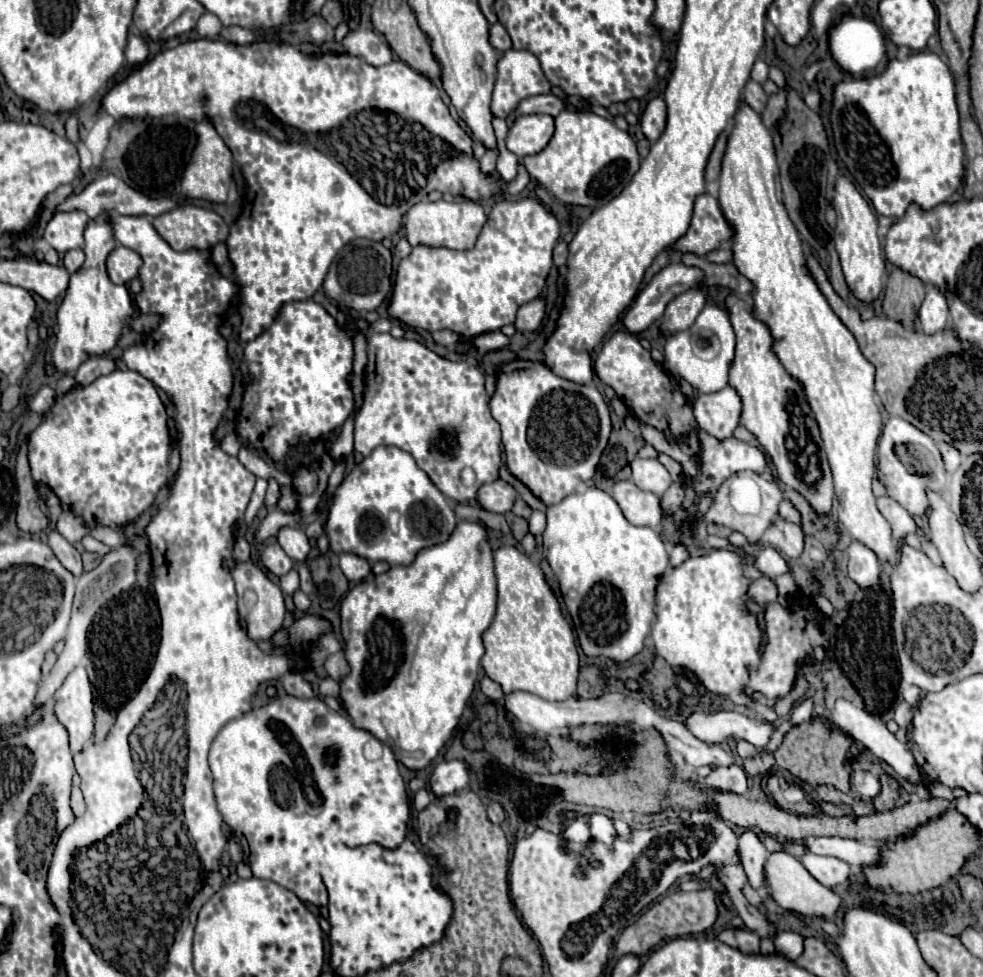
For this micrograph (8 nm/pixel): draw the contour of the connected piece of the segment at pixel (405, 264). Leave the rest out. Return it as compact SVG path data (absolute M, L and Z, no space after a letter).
M501 198L487 214L487 222L471 250L457 252L449 248L415 246L411 254L401 260L397 268L397 280L395 280L389 312L393 318L409 324L415 330L437 332L449 328L467 338L501 330L503 326L513 324L521 304L531 302L541 294L547 276L553 268L553 248L559 242L559 234L561 234L561 224L557 216L549 208L545 208L539 200Z

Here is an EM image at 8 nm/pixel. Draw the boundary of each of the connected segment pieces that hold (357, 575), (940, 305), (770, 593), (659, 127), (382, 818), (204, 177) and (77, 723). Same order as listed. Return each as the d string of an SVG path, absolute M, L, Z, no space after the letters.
M341 552L339 554L339 564L341 564L341 570L347 576L347 580L351 580L355 584L361 582L363 578L367 578L369 572L371 572L369 562L365 558L353 554L353 552Z
M927 286L927 296L919 308L919 318L925 334L933 334L937 330L943 330L949 324L949 304L945 298L945 292L941 292L937 286Z
M761 576L761 578L757 578L757 580L751 584L749 596L751 596L757 604L769 604L769 602L775 602L775 600L777 600L779 590L777 590L775 580L771 580L771 578L767 578L767 576Z
M653 98L643 116L641 116L641 130L647 136L647 140L653 144L661 132L665 130L665 120L667 120L667 108L665 108L665 100L663 98Z
M287 694L221 728L209 752L215 800L223 820L233 830L233 838L243 846L245 862L251 866L253 876L273 880L295 892L303 902L321 908L327 906L327 888L321 874L317 874L315 862L315 844L321 836L337 832L339 840L351 848L381 844L389 850L405 840L409 822L405 782L387 744L383 744L379 760L365 758L363 748L371 738L369 732L355 728L351 720L329 710L319 700L303 700Z
M203 118L195 124L197 132L197 148L193 148L193 160L189 160L189 168L181 174L181 194L193 200L209 200L209 202L225 202L229 190L229 178L233 168L231 150L223 144L221 136L213 128L209 118Z
M75 668L55 692L55 714L69 732L73 752L79 752L93 738L93 694L85 668Z

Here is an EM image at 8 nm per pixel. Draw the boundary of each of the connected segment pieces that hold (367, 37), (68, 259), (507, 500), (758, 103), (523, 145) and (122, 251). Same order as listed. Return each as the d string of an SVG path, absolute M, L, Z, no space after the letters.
M369 30L349 32L343 40L343 48L347 54L361 58L369 66L383 66L393 60L391 48L383 40L383 36Z
M69 250L69 252L65 254L65 258L63 258L63 262L65 262L65 268L67 268L71 274L73 274L77 268L81 268L83 260L85 260L85 254L83 254L83 250Z
M495 480L491 484L483 484L477 492L477 506L489 512L505 514L511 510L517 492L503 480Z
M749 80L749 82L745 84L745 88L743 88L741 100L743 100L747 106L751 106L757 114L761 114L763 108L765 108L765 104L767 104L767 94L763 92L763 88L761 88L759 82Z
M547 114L519 116L507 134L507 148L525 158L541 152L553 136L553 118Z
M117 246L107 258L107 272L115 284L129 284L141 266L141 256L125 246Z

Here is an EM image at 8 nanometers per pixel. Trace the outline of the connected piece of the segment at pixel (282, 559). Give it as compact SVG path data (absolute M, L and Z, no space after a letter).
M275 542L275 544L269 544L269 546L263 550L261 560L263 560L265 568L267 568L269 572L273 572L275 576L285 576L285 574L287 574L289 570L293 570L293 566L295 566L295 562L293 562L289 556L285 556L283 548L281 548L277 542Z

